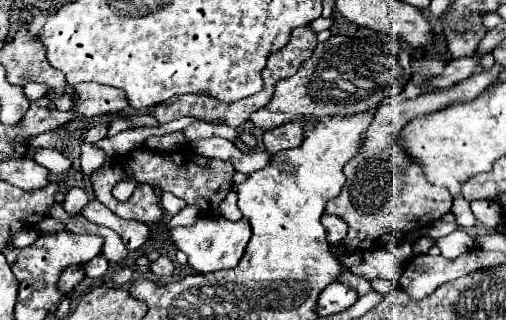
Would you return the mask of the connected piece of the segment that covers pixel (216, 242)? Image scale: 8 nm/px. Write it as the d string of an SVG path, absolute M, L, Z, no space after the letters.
M207 217L197 219L191 227L178 226L168 231L171 239L175 241L177 249L187 253L189 265L199 273L211 273L221 269L231 269L243 257L245 245L251 237L251 227L245 219L241 221L227 221L223 217Z

